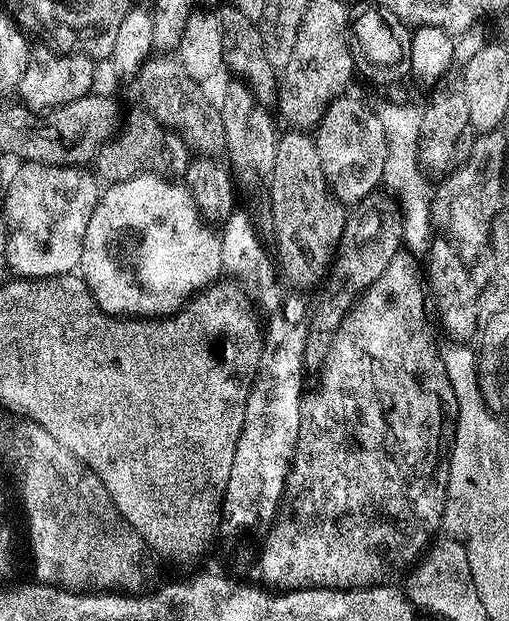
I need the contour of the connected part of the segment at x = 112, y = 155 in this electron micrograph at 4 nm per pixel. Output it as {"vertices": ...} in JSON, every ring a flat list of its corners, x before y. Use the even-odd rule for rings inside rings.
{"vertices":[[139,110,128,120,128,125,121,127,112,139,107,140,96,151,94,172,101,181,117,184,142,174,180,178,187,173,190,163,188,147,177,132,172,132,155,120,152,113]]}

